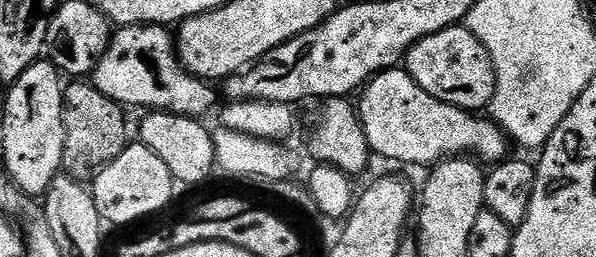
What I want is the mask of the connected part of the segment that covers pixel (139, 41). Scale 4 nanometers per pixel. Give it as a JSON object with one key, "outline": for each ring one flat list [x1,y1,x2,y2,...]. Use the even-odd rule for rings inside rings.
{"outline":[[134,22,132,26,119,26,112,33,108,43,99,55,98,62,89,74,89,80,103,93,124,108,130,106,151,106,157,112,172,112,188,116,203,116,215,102,215,90,210,81,198,74,192,74,179,60,176,39,166,25,158,22]]}

